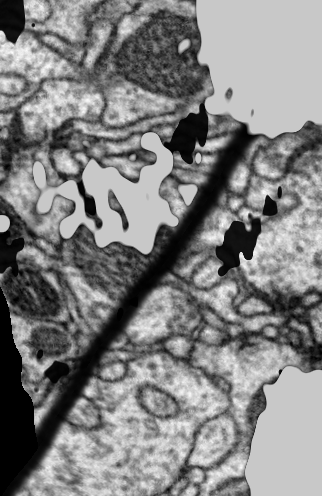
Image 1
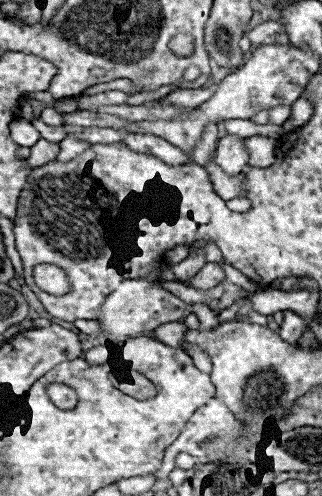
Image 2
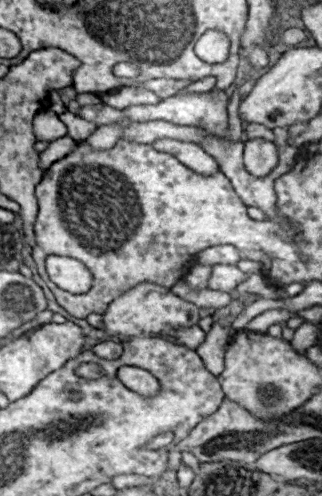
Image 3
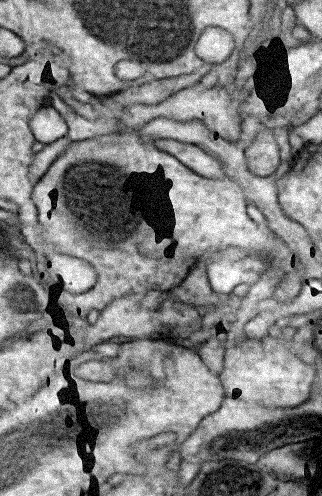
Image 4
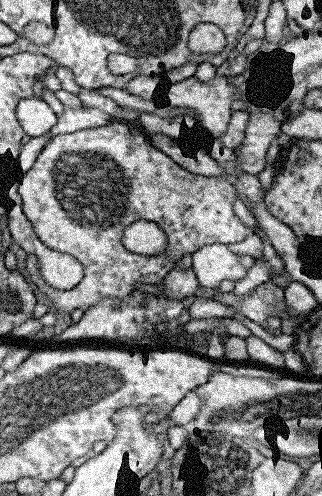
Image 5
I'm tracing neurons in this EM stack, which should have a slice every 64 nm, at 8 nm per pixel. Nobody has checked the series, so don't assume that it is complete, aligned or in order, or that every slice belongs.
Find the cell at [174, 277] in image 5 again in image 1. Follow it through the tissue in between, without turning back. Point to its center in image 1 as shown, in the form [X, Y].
[213, 271]

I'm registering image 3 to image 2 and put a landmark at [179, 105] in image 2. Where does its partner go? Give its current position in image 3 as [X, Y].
[205, 108]

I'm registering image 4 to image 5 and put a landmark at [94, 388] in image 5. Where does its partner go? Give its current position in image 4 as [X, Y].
[107, 421]

